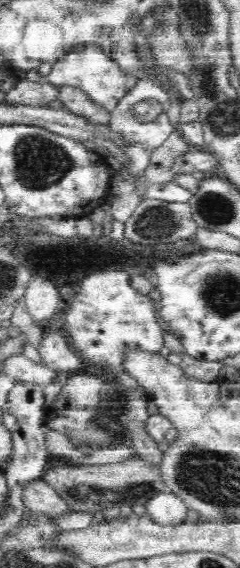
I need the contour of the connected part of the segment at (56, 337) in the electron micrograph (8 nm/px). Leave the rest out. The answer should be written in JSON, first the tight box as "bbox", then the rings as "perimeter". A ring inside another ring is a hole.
{"bbox":[36,331,82,371],"perimeter":[[[45,331],[42,342],[36,346],[39,363],[54,371],[76,371],[82,366],[81,360],[71,350],[66,334],[60,332]]]}

